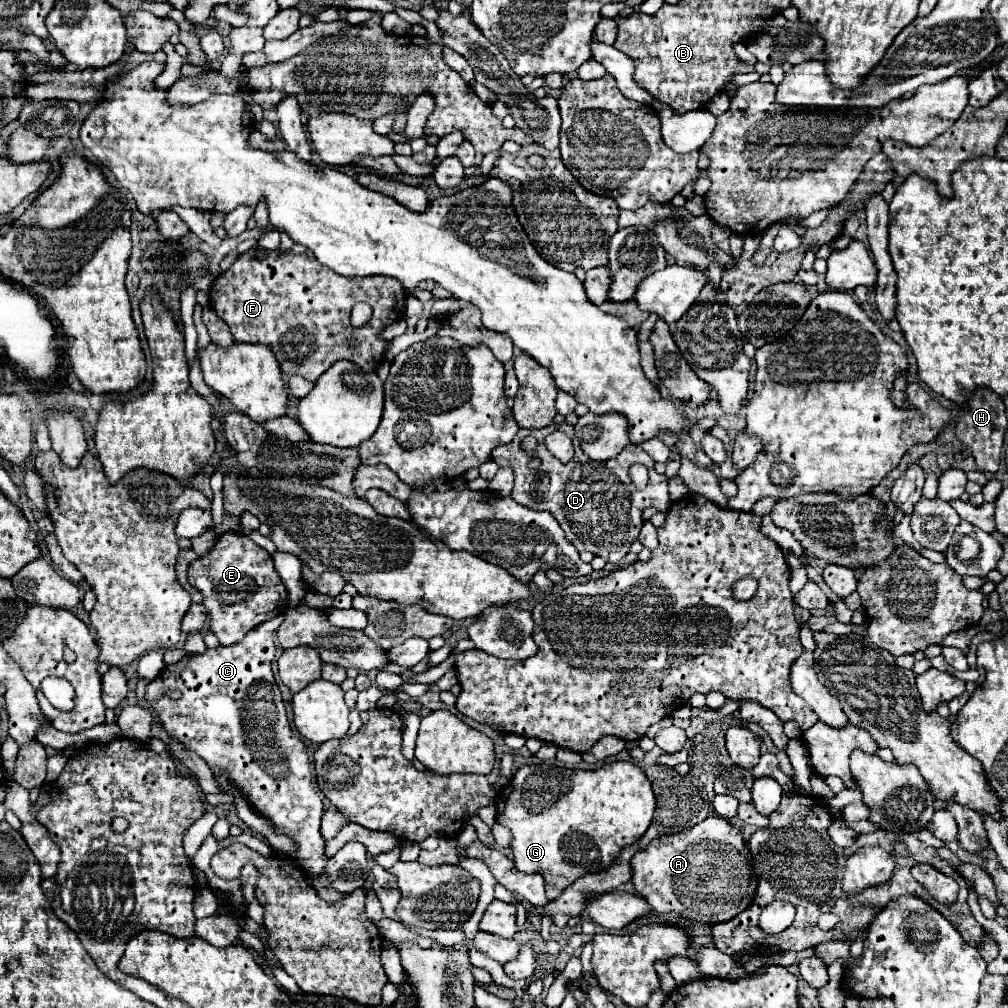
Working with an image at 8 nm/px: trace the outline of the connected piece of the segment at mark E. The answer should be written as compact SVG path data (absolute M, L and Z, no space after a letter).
M222 533L206 557L192 561L188 579L204 597L202 603L208 609L210 631L220 639L220 645L242 641L250 629L274 619L288 605L288 593L282 587L270 553L240 533Z

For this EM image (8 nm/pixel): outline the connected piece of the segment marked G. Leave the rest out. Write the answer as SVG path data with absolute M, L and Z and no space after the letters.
M632 761L606 763L594 771L554 765L524 765L496 795L498 823L512 831L510 851L514 855L516 869L522 873L542 873L550 901L554 901L562 889L574 883L578 877L606 869L618 857L622 847L636 843L646 833L654 815L654 807L656 799L650 781Z

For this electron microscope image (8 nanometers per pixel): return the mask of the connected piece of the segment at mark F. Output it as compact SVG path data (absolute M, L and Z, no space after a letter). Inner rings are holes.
M262 247L242 253L210 289L212 309L228 323L238 343L262 343L270 347L282 373L302 375L312 383L338 359L350 359L364 371L376 371L390 347L390 341L382 339L382 331L402 317L402 299L404 287L398 279L342 279L318 263L312 251L296 255L278 249L266 251ZM358 301L366 301L374 309L374 315L366 325L354 329L350 325L350 311ZM348 339L356 341L356 349L350 351Z

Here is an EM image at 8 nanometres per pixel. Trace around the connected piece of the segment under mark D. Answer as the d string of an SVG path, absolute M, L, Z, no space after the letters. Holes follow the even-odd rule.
M552 423L542 429L526 429L528 435L538 439L538 457L540 457L540 467L530 469L528 467L528 455L520 449L520 439L522 435L518 433L512 443L500 445L494 449L492 461L496 461L500 467L508 465L514 469L514 489L512 489L512 499L534 509L546 509L550 511L560 527L566 531L566 537L578 551L590 551L604 561L616 563L620 561L628 551L630 545L638 539L640 527L642 527L642 513L646 507L656 507L658 511L668 511L668 479L654 469L654 459L642 451L640 447L626 447L620 455L616 455L610 461L592 461L590 457L584 455L582 447L578 445L578 439L574 437L574 425L570 423ZM556 427L566 431L566 435L574 443L574 457L570 459L568 465L562 465L544 445L544 439L548 433L552 433ZM632 463L642 463L646 465L650 473L648 487L644 491L634 489L628 477L628 467Z

